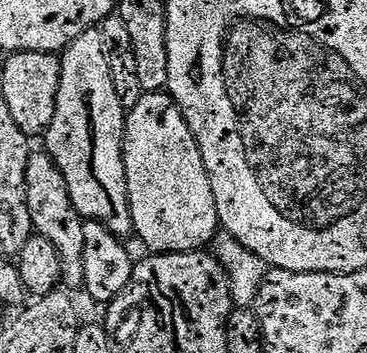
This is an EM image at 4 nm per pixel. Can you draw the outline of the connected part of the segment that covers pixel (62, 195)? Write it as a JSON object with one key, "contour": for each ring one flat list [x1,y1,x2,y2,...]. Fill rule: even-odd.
{"contour":[[33,152,29,156,24,190,26,191,26,207,30,211,33,230,52,243,54,251,58,251,63,284,65,286,68,284,69,290,79,290,84,284,84,240,82,239,84,221,71,203,66,179,45,152]]}

